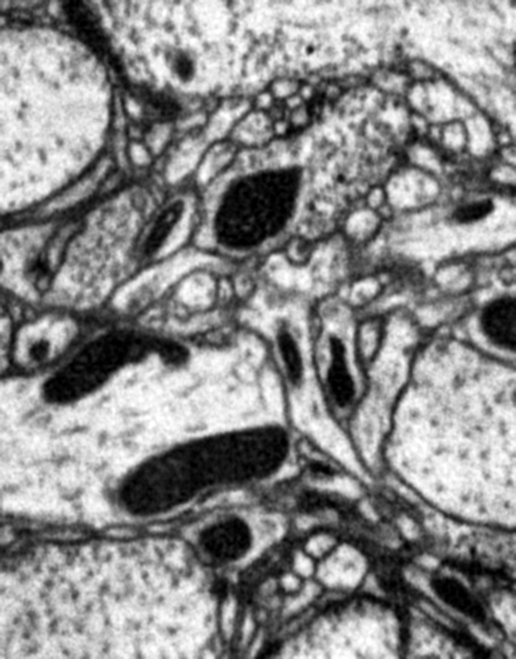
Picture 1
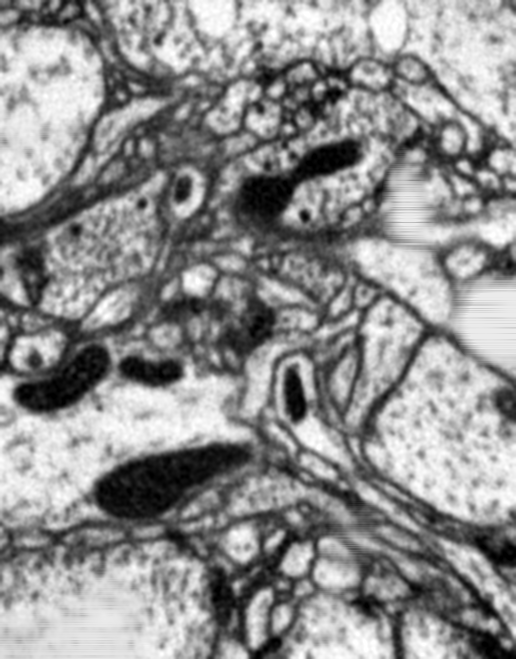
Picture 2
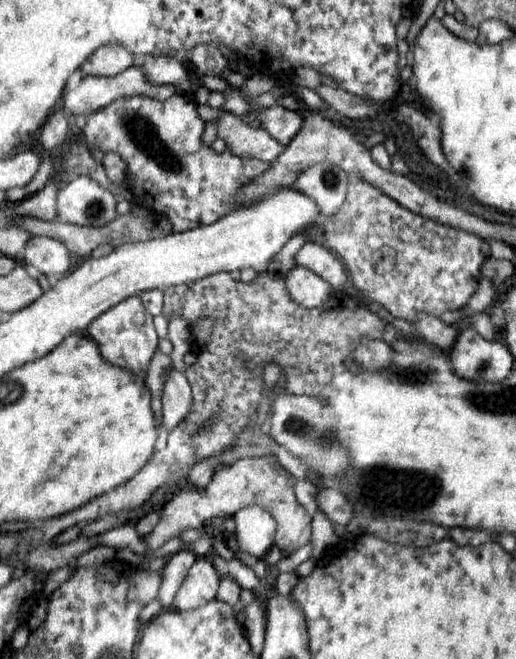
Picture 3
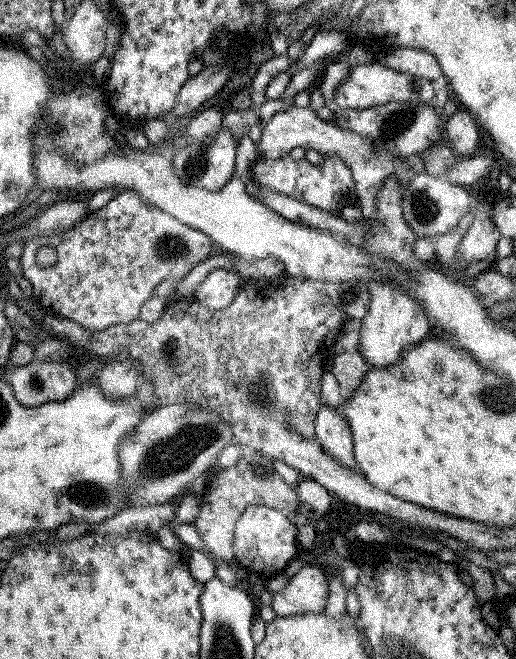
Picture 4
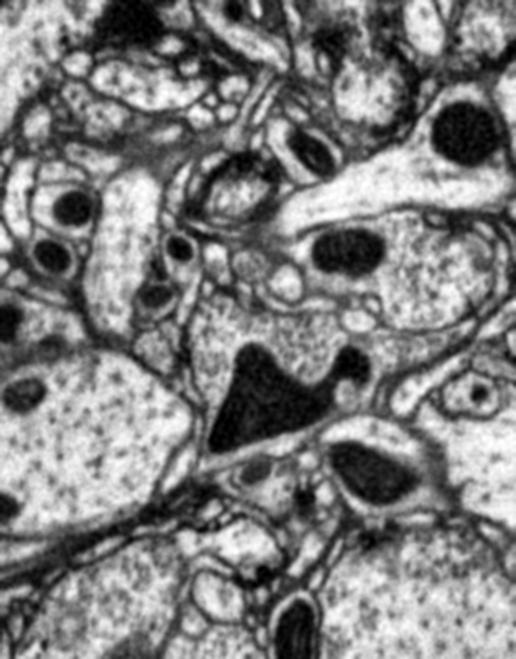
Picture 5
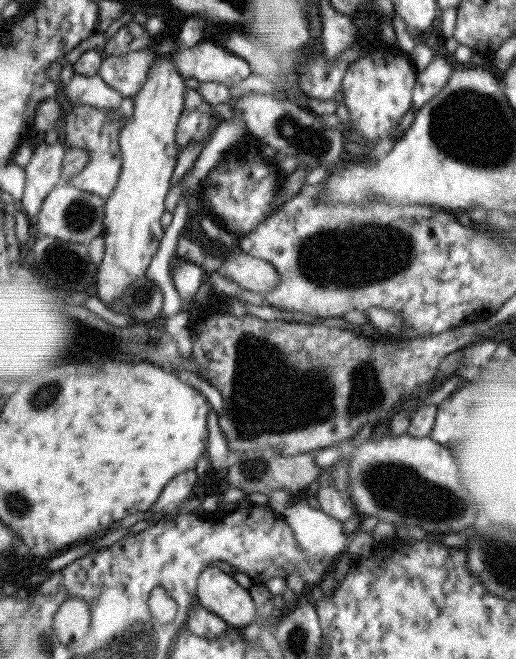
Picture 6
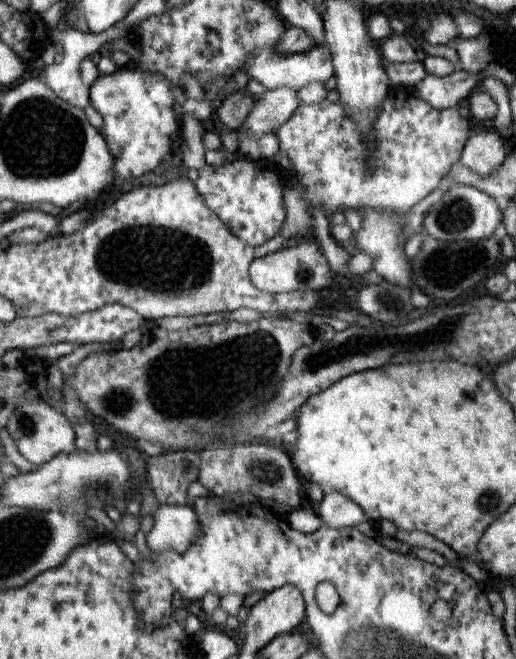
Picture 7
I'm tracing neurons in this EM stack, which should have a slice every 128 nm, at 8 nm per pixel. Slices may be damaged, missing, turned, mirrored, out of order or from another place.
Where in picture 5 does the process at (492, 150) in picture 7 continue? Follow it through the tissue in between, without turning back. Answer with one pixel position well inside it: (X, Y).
(20, 177)

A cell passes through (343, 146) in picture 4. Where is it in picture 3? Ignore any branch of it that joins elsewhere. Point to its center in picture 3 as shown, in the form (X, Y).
(247, 143)

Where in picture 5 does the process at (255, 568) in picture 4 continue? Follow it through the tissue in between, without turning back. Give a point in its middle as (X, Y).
(128, 599)

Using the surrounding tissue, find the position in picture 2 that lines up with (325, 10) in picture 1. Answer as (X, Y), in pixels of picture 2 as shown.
(332, 5)

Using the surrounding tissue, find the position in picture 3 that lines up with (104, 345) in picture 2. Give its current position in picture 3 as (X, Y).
(412, 342)

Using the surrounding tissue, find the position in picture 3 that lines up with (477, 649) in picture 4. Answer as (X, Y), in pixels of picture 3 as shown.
(37, 654)

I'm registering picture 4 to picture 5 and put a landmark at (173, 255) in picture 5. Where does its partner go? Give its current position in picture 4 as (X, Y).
(343, 253)

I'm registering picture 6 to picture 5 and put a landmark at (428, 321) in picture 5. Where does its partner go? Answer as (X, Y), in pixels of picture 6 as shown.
(435, 320)

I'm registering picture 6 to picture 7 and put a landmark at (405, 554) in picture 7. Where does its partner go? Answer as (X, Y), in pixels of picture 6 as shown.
(111, 552)

